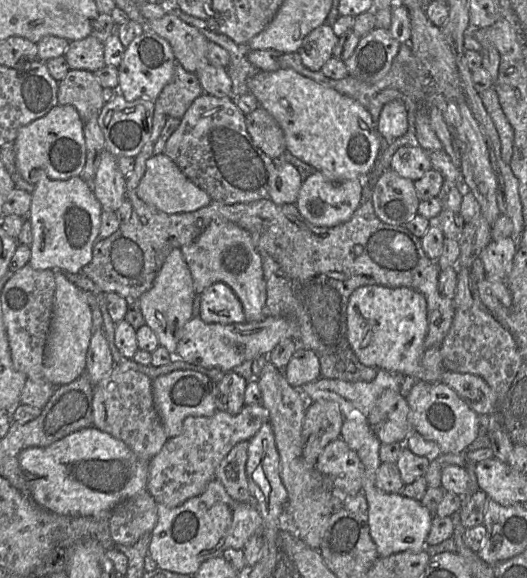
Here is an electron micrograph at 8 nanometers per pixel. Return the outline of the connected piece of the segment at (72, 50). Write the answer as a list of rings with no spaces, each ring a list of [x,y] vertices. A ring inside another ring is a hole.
[[[93,35],[69,42],[64,56],[71,70],[85,70],[94,73],[106,65],[104,43]]]

